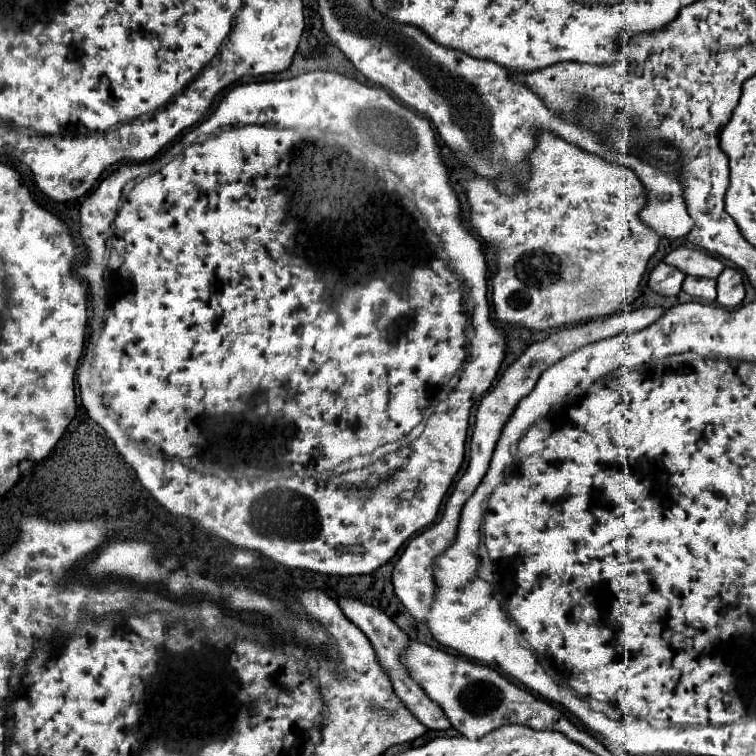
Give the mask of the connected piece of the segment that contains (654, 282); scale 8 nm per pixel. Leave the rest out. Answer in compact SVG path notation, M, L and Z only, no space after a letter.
M659 263L649 279L647 279L647 287L653 291L653 293L659 293L659 295L665 295L665 297L671 297L671 295L677 295L681 291L681 283L683 283L685 275L675 269L675 267L669 267L665 263Z

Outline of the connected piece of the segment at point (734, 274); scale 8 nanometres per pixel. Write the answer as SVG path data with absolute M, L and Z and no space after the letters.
M727 267L717 277L717 303L727 309L735 309L745 297L743 277L739 271Z

